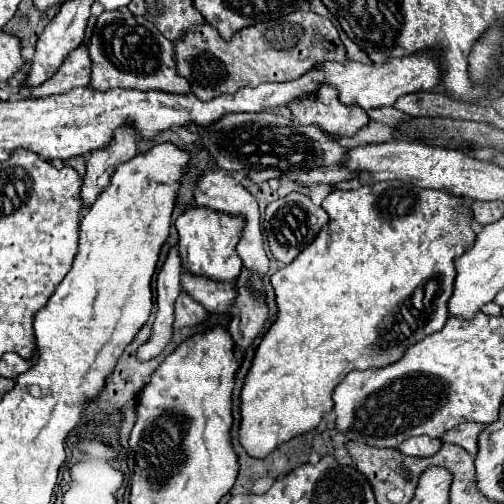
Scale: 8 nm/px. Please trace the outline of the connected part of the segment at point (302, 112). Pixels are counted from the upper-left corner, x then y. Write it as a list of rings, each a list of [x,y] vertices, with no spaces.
[[[322,83],[316,93],[292,101],[290,109],[300,125],[318,125],[334,137],[352,137],[370,121],[362,107],[338,103],[338,91],[328,83]]]

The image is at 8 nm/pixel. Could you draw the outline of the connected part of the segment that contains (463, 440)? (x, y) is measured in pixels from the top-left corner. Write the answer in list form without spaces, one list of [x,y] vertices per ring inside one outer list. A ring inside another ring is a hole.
[[[460,423],[458,427],[454,427],[452,431],[448,431],[448,433],[444,433],[442,435],[442,443],[452,443],[452,445],[460,445],[460,447],[464,447],[472,457],[476,455],[476,451],[478,451],[478,435],[480,435],[480,431],[484,429],[484,425],[480,425],[480,423]]]

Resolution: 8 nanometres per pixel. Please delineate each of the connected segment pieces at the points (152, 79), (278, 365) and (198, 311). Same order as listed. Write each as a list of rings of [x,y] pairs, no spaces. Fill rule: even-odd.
[[[104,11],[94,25],[92,37],[88,41],[88,51],[92,59],[92,79],[90,85],[98,91],[108,91],[112,87],[124,89],[160,89],[168,93],[188,93],[190,85],[184,77],[178,77],[176,61],[172,57],[172,41],[168,41],[148,19],[134,17],[130,11]]]
[[[398,179],[374,183],[372,187],[360,187],[354,191],[336,189],[322,201],[322,207],[330,217],[326,231],[320,231],[318,239],[314,239],[314,243],[310,247],[306,247],[290,265],[282,267],[280,271],[276,271],[270,277],[270,283],[276,293],[278,315],[254,351],[252,367],[248,369],[248,375],[244,377],[244,387],[240,393],[242,421],[240,421],[240,429],[238,429],[238,439],[240,439],[240,445],[246,449],[246,453],[254,459],[264,459],[280,443],[286,443],[302,433],[316,429],[318,423],[322,421],[322,417],[328,411],[332,411],[332,407],[334,407],[332,391],[346,377],[346,373],[350,373],[352,369],[374,369],[374,367],[378,369],[378,367],[392,365],[398,359],[402,359],[402,355],[408,347],[416,345],[426,335],[440,331],[448,319],[448,299],[454,289],[454,277],[456,277],[454,259],[458,255],[462,255],[474,241],[474,231],[470,229],[470,211],[468,211],[468,207],[462,205],[460,197],[448,195],[446,191],[438,191],[438,189],[428,191],[428,189],[412,187],[410,183],[400,183]]]
[[[180,293],[174,305],[174,329],[180,327],[194,327],[198,323],[206,321],[206,311],[204,307],[200,307],[200,303],[196,303],[188,293]]]

